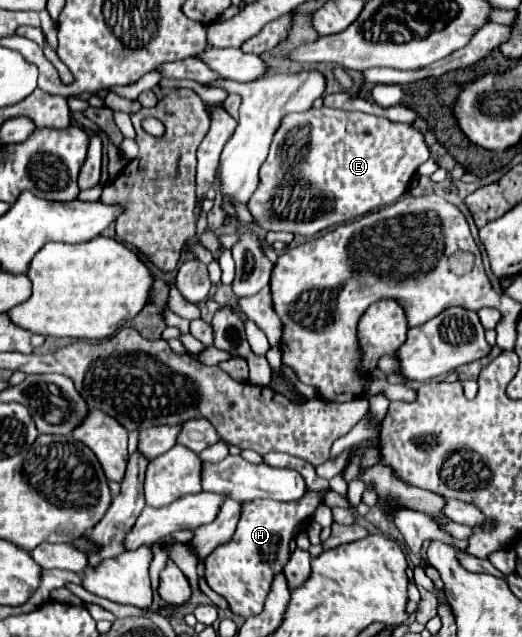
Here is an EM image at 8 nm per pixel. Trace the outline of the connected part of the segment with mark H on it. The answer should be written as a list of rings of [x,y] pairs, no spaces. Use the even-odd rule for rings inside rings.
[[[266,453],[266,455],[262,455],[262,461],[266,465],[286,467],[286,469],[294,469],[294,471],[302,473],[302,477],[306,481],[306,495],[296,503],[258,501],[258,499],[242,503],[242,513],[240,513],[240,521],[238,521],[234,539],[230,543],[226,543],[226,547],[218,547],[218,551],[214,551],[214,555],[210,555],[210,559],[206,559],[206,563],[204,563],[206,565],[206,583],[228,601],[230,611],[234,615],[244,617],[244,619],[258,615],[262,611],[266,595],[272,585],[272,579],[278,573],[282,573],[284,565],[290,559],[288,543],[294,539],[294,533],[302,523],[304,525],[310,523],[316,507],[322,503],[324,491],[328,491],[328,481],[318,477],[314,473],[314,467],[310,467],[310,463],[306,463],[304,459],[290,457],[286,453]]]

